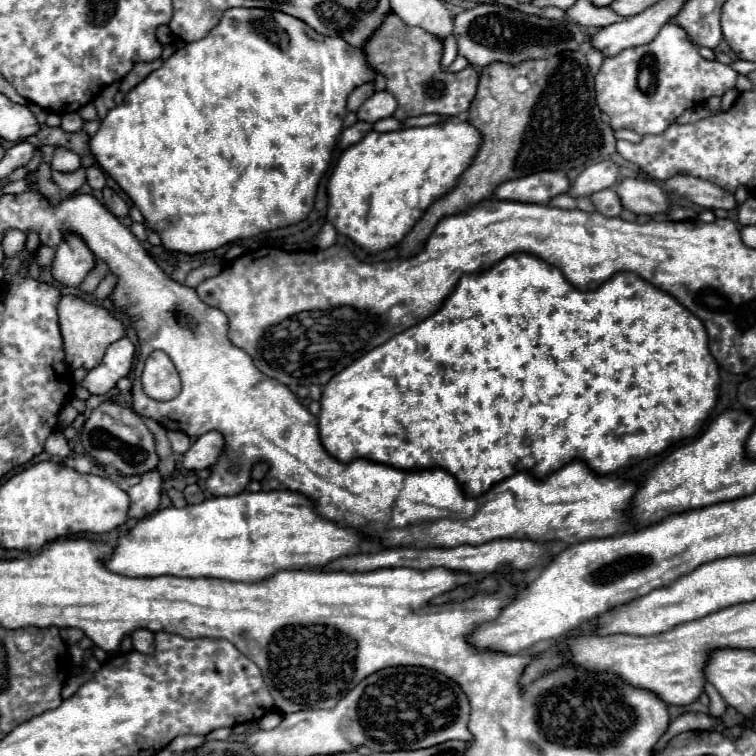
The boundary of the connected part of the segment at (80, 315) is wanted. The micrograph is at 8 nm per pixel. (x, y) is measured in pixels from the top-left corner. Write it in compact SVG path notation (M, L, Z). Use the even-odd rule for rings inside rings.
M64 295L60 299L58 317L60 317L62 339L64 339L66 361L72 365L72 369L76 369L76 367L92 369L92 367L96 367L102 361L106 347L126 335L126 329L124 329L122 321L116 319L108 309L104 309L100 305L94 305L94 303L82 299L82 297L76 297L76 295Z

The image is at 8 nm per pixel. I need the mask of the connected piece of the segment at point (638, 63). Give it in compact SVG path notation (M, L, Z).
M666 23L658 35L648 43L636 49L626 49L616 57L606 57L600 73L596 75L596 101L598 107L610 117L612 129L632 129L638 135L660 135L664 133L686 109L694 109L702 105L712 95L722 97L726 91L736 89L738 73L720 63L720 61L706 61L700 57L696 45L688 39L684 29L676 23Z

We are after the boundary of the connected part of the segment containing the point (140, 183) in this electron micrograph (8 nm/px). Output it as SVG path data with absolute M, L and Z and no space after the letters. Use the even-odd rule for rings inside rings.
M244 7L226 9L220 23L204 39L186 43L182 49L170 55L160 69L152 71L142 83L130 89L122 105L116 105L108 111L108 115L100 123L100 129L90 139L90 149L96 161L100 163L100 167L124 189L124 193L132 199L132 203L142 211L146 219L146 227L160 235L162 245L166 249L182 251L190 255L212 251L244 237L252 237L264 231L274 231L278 227L300 223L302 219L308 217L314 205L318 181L328 169L330 151L336 143L338 133L342 131L342 119L346 115L346 99L354 87L364 85L374 77L376 73L368 69L368 65L364 65L364 53L360 53L360 49L356 47L350 47L342 37L320 35L304 21L286 15L282 11L244 9Z

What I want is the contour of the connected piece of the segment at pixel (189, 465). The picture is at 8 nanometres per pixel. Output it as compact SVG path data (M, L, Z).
M210 431L198 437L182 457L182 467L188 471L202 471L216 463L224 449L224 437L218 431Z

